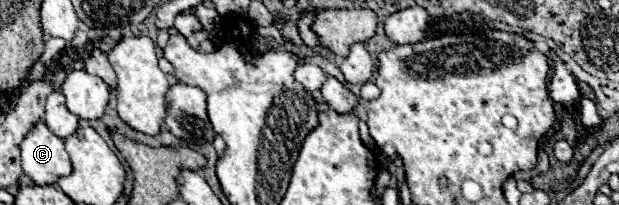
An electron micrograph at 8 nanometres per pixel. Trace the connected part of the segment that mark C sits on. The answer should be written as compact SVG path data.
M36 124L36 128L22 142L22 168L24 174L38 186L56 184L58 178L72 172L64 140L54 136L46 124Z

